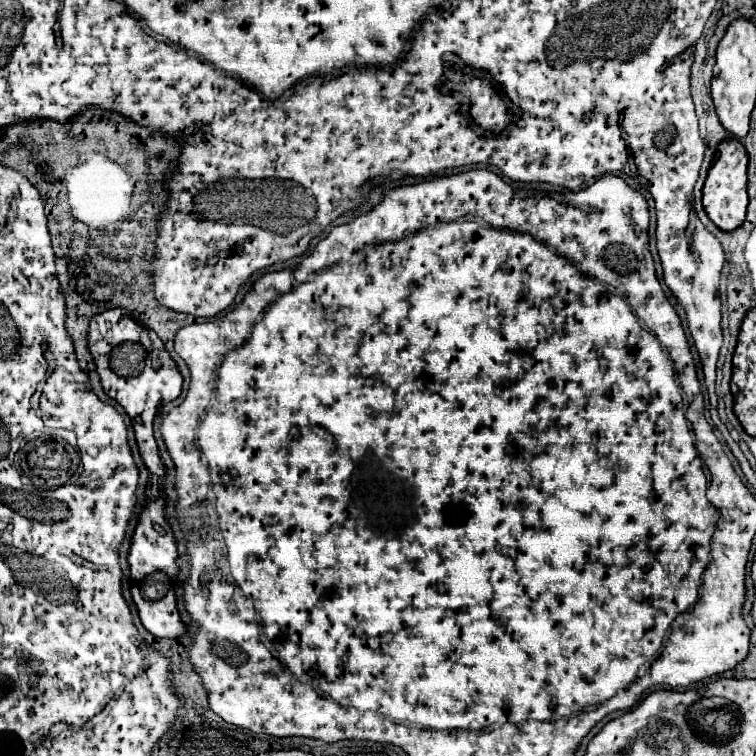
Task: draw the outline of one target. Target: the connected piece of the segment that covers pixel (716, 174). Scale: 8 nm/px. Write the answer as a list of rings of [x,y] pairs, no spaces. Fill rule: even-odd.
[[[726,138],[718,146],[718,154],[712,162],[712,168],[708,170],[706,182],[704,182],[704,210],[708,218],[720,228],[720,230],[736,230],[744,218],[746,218],[746,206],[748,206],[748,194],[746,194],[746,166],[748,166],[748,152],[744,146],[734,140]]]

